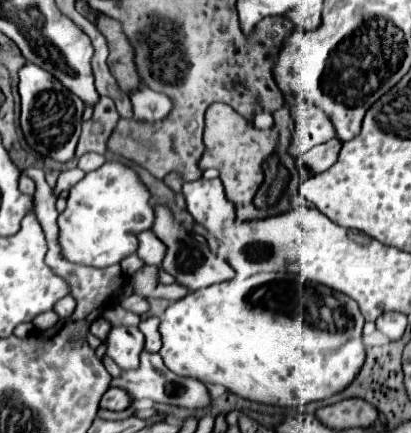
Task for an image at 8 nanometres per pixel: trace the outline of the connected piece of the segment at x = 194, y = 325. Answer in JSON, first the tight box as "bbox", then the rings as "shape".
{"bbox":[159,272,365,408],"shape":[[[261,272],[261,274],[249,276],[245,280],[233,278],[233,280],[227,280],[223,284],[213,284],[213,286],[201,288],[197,292],[189,292],[185,298],[169,304],[169,308],[161,316],[161,324],[159,324],[159,330],[161,330],[161,336],[163,336],[163,346],[161,346],[159,354],[165,362],[165,366],[171,372],[175,372],[177,376],[197,378],[203,384],[221,384],[229,392],[233,392],[233,394],[237,394],[245,400],[253,400],[253,402],[261,402],[261,404],[269,404],[269,406],[283,406],[283,408],[307,406],[311,402],[321,402],[321,400],[325,400],[333,394],[343,392],[357,378],[357,374],[359,374],[359,370],[363,368],[363,362],[365,362],[365,346],[361,342],[363,324],[365,324],[365,318],[363,318],[357,302],[353,298],[349,298],[347,294],[341,294],[333,288],[323,286],[323,284],[299,280],[299,276],[295,276],[295,274]]]}

